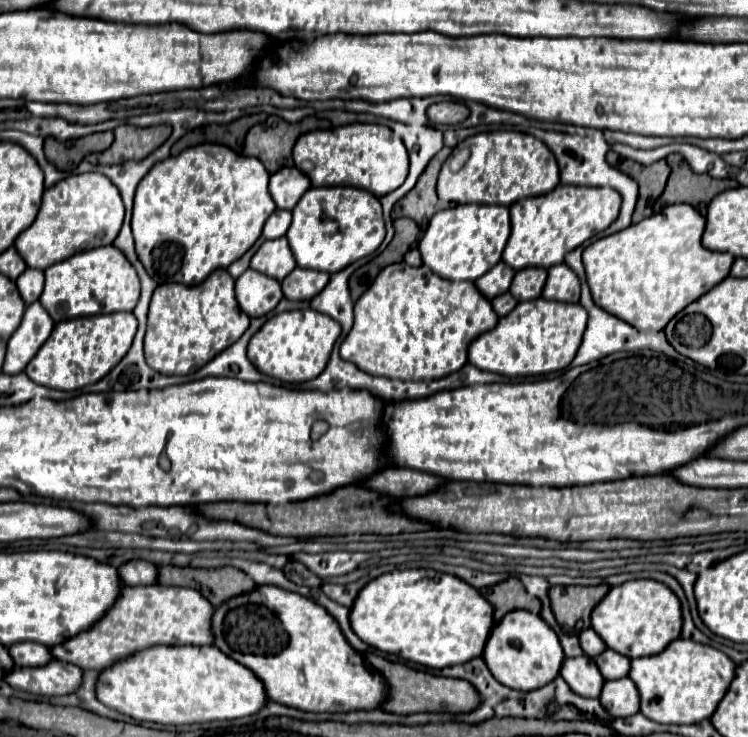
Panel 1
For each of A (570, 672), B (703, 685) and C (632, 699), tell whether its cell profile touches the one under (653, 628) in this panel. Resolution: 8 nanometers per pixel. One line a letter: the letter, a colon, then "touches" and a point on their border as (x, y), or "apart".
A: apart
B: touches (657, 653)
C: apart

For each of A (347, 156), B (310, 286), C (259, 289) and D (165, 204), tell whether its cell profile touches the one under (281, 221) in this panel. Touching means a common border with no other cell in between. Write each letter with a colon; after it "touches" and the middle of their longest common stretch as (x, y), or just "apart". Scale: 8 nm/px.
A: apart
B: apart
C: apart
D: touches (265, 221)

